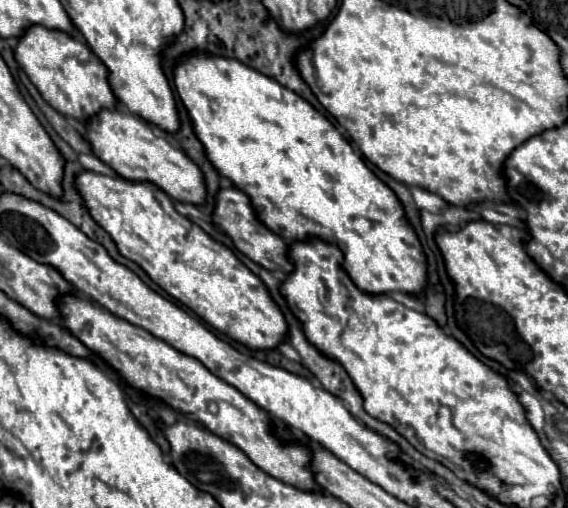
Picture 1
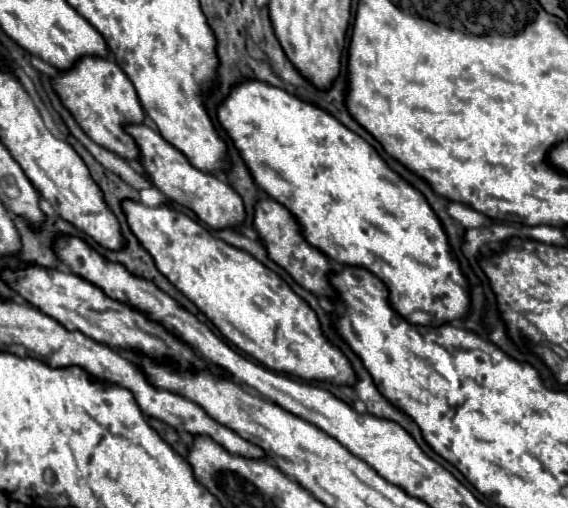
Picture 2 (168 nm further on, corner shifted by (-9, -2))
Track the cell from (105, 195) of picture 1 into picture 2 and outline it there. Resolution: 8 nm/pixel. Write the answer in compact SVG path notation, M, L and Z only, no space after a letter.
M125 200L127 222L139 242L155 258L165 274L239 350L275 372L285 372L303 380L353 386L357 376L347 356L335 348L321 330L313 308L297 296L289 284L251 254L211 236L189 216L169 208L149 208L141 202Z

